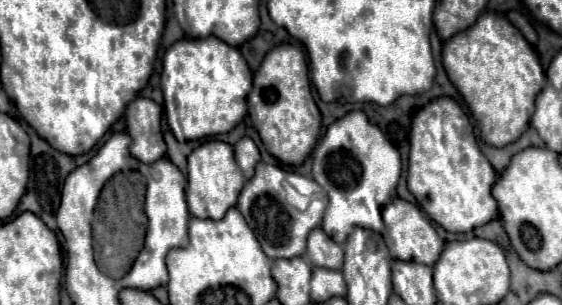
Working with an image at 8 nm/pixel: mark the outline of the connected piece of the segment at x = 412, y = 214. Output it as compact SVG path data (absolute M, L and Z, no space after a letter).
M396 197L392 203L384 207L382 219L384 219L382 234L393 259L414 261L414 263L424 263L424 265L434 265L440 259L444 241L438 237L428 215L422 213L418 205Z

